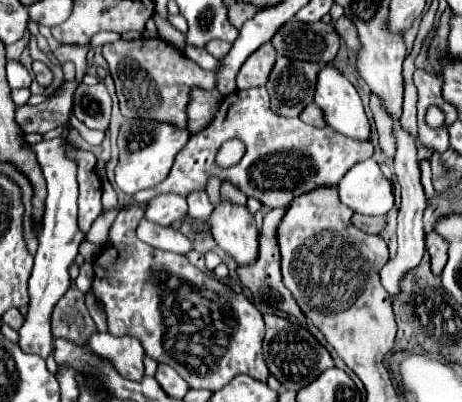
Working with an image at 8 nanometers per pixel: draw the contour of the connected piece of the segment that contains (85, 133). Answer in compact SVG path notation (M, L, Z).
M75 117L71 119L71 125L81 133L81 137L83 137L89 145L101 145L103 139L105 139L105 135L103 135L101 131L91 131L91 129L87 129L87 127L81 125L81 121L77 121Z

